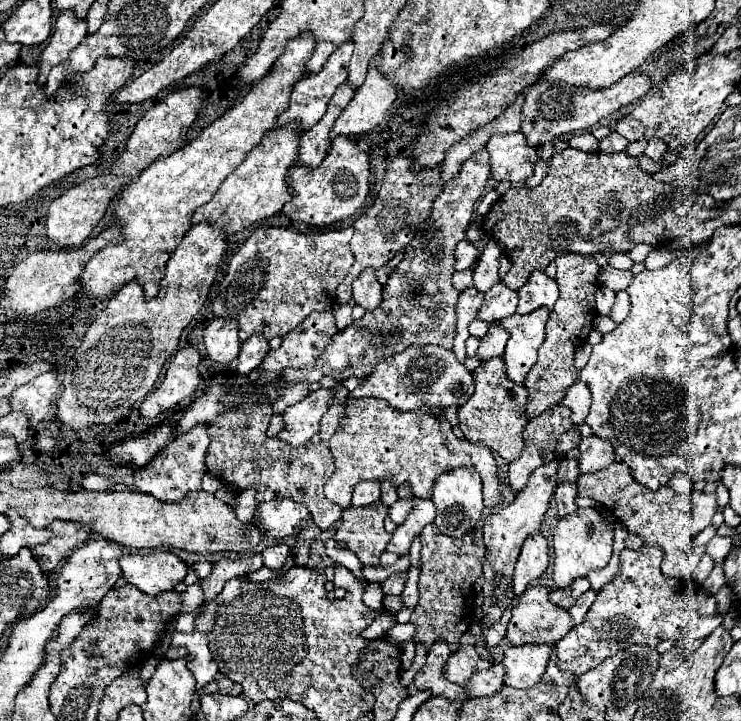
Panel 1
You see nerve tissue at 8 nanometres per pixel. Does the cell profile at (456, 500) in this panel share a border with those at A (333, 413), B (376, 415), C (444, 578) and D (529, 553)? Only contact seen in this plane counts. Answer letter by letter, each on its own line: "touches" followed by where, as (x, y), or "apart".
A: apart
B: touches (458, 468)
C: touches (450, 536)
D: apart

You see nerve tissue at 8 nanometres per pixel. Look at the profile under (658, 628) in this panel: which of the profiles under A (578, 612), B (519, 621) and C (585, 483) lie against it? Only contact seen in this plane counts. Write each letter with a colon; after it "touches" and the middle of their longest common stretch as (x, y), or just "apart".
A: touches (588, 610)
B: touches (564, 634)
C: touches (663, 561)

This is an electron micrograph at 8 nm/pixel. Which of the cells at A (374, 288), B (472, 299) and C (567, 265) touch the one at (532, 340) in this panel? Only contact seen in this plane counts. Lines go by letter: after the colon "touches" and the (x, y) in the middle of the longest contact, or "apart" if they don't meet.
A: apart
B: apart
C: touches (538, 348)

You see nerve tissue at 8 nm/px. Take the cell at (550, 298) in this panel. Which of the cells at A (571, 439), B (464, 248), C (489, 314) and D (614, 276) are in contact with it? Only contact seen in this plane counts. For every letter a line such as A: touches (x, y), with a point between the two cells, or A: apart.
A: apart
B: apart
C: touches (518, 300)
D: apart

